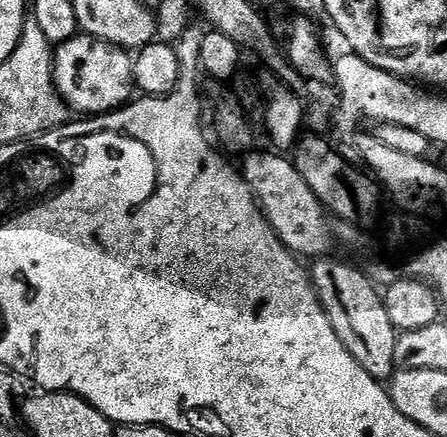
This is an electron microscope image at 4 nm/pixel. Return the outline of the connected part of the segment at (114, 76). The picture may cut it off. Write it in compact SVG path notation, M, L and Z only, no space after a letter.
M77 33L70 41L55 44L52 76L56 92L73 112L84 111L80 113L88 117L106 115L133 98L132 61L133 56L125 48Z

